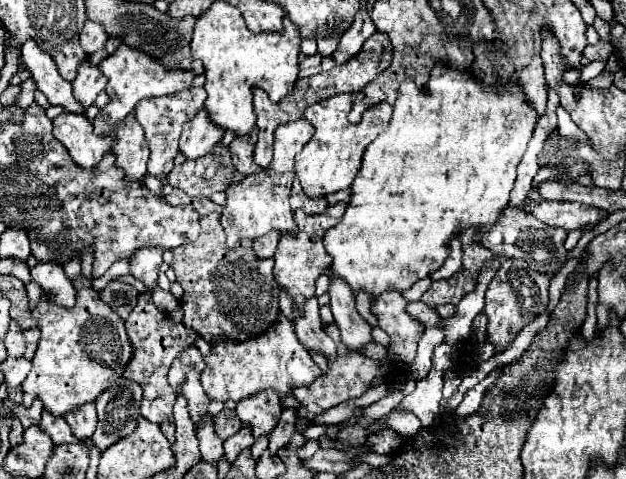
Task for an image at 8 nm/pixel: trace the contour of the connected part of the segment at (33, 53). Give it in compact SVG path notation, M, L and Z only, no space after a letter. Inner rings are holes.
M27 39L21 45L21 57L23 57L23 65L31 71L31 77L35 79L37 87L45 93L45 97L51 101L51 105L61 105L69 113L81 111L81 105L73 101L71 83L59 77L59 71L49 53L37 47L33 39Z

